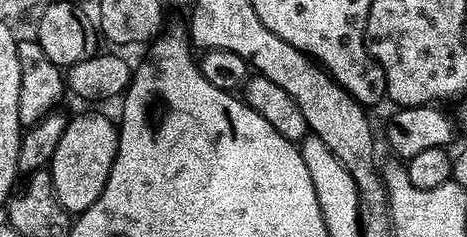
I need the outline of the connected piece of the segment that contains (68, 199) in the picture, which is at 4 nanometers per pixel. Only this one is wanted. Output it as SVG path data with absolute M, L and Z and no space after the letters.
M79 116L76 120L72 119L49 165L51 184L55 187L60 206L74 214L94 208L106 193L118 153L119 133L114 123L111 125L103 116Z

